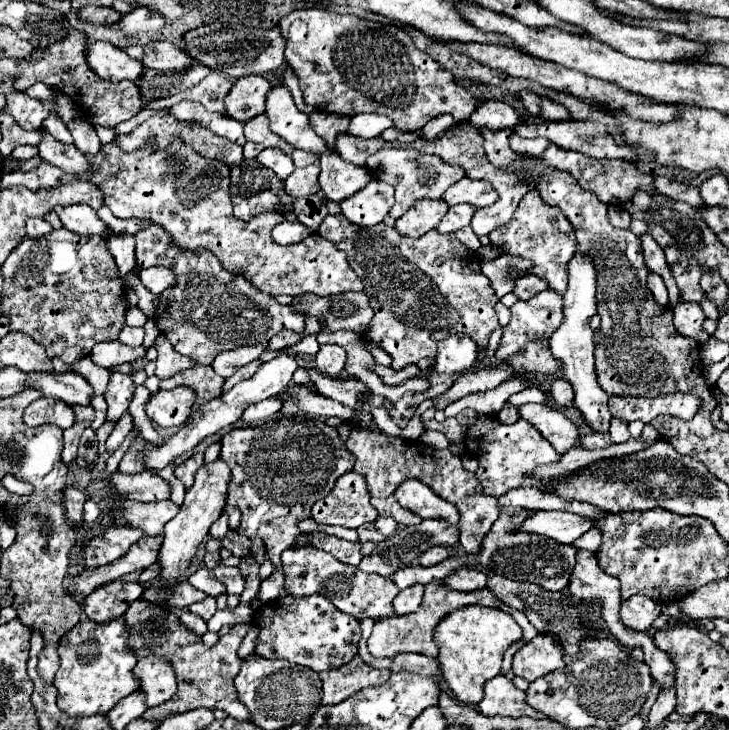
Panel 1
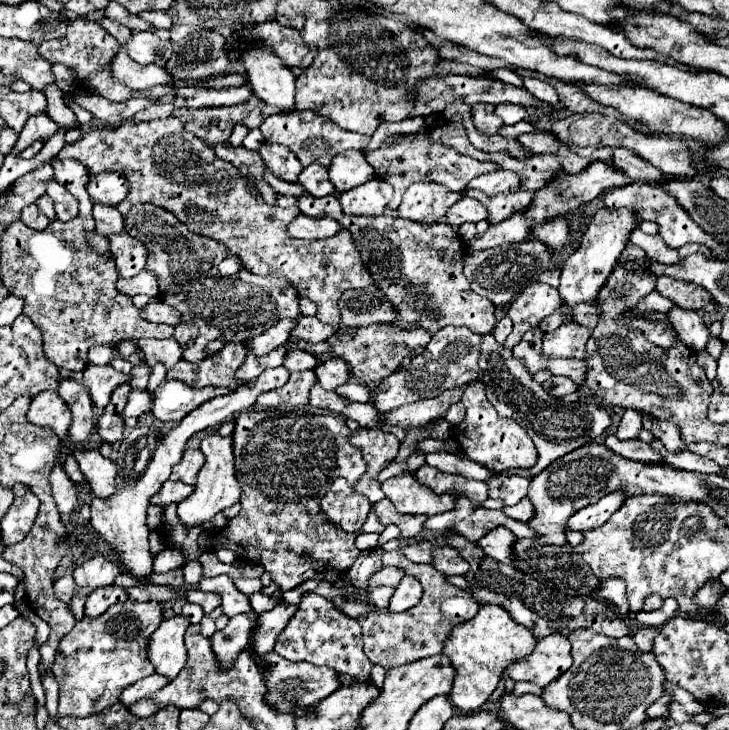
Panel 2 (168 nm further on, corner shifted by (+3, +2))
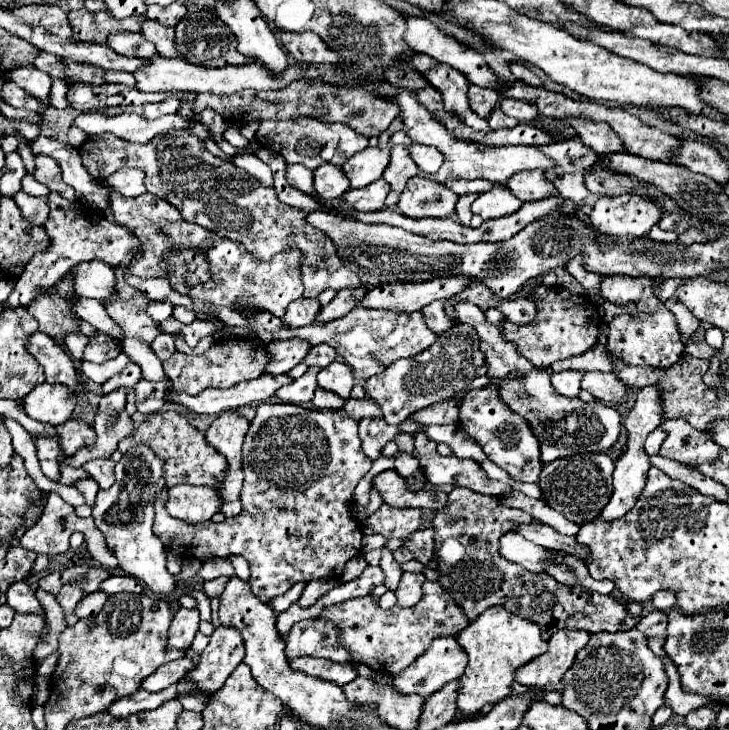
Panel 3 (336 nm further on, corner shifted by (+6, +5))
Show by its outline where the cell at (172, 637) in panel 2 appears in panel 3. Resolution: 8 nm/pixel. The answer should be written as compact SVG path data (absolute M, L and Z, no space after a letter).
M181 608L175 616L175 620L171 622L169 628L169 648L177 648L177 650L185 650L191 646L195 634L199 630L199 610L187 610Z

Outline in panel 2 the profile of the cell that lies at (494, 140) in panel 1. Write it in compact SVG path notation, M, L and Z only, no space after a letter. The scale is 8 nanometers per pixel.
M476 103L472 107L472 121L482 135L496 135L500 125L504 125L502 119L494 115L494 105L488 103Z

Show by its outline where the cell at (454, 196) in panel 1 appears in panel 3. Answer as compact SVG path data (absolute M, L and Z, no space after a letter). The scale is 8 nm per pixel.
M525 170L509 178L507 186L511 192L523 200L523 202L533 202L533 200L543 200L549 196L559 196L557 188L545 180L545 172L541 170Z

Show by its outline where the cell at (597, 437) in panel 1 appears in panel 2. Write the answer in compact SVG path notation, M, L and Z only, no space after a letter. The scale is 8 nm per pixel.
M606 437L604 443L608 449L616 451L622 457L628 457L632 461L650 461L650 463L658 463L662 461L660 455L656 451L652 451L652 447L648 443L642 443L640 439L628 439L628 441L620 441L616 437Z

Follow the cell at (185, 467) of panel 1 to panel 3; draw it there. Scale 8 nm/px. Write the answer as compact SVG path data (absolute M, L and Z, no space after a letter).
M173 410L147 416L147 420L129 438L121 440L119 452L125 454L127 448L135 448L140 444L150 447L163 460L163 476L167 488L175 484L191 484L191 486L207 486L219 490L223 486L223 478L227 472L225 456L221 456L213 446L209 446L205 434L199 432L195 426L191 426L185 416Z

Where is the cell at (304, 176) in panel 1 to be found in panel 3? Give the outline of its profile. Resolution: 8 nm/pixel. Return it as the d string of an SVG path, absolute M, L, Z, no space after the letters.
M323 164L315 170L315 190L321 198L339 198L351 188L345 172L339 166Z

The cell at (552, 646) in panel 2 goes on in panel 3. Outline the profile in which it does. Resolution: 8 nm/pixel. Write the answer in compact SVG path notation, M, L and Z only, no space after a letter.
M559 630L551 636L549 640L549 650L539 656L537 660L531 660L529 664L525 664L523 668L519 668L515 674L515 682L521 682L525 686L533 686L533 688L541 688L541 690L557 690L561 692L561 680L565 676L565 672L571 668L577 652L581 648L585 648L589 640L589 632L583 632L583 630Z

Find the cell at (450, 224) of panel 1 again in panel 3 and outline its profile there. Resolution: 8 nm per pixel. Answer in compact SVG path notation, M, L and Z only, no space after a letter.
M495 184L489 192L481 194L471 210L473 214L479 214L483 220L489 220L489 218L501 218L501 216L509 216L513 212L517 212L517 208L521 208L521 200L517 200L517 196L513 196L509 192L507 186L503 184Z

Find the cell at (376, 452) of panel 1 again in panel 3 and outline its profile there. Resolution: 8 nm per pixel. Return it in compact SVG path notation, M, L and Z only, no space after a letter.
M509 532L505 536L501 536L501 556L505 556L511 562L521 564L525 570L541 574L545 572L545 568L549 564L559 564L555 556L549 556L549 552L545 548L541 548L539 544L533 544L529 540L525 540L521 534L517 532Z

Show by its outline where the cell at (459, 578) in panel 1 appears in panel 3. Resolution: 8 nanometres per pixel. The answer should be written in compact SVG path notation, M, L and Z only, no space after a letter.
M417 530L413 536L401 542L407 550L413 552L415 560L419 560L427 568L435 568L435 542L433 542L433 532L429 530Z

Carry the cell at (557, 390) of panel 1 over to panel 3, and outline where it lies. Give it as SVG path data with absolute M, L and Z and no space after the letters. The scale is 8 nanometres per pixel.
M563 370L557 374L551 374L551 384L553 384L555 392L559 392L561 396L577 398L581 392L583 374L585 374L583 370Z

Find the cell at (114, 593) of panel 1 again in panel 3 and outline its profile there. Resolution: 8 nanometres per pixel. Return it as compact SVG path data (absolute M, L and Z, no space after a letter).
M93 592L93 594L85 594L81 598L81 602L75 608L75 614L79 618L89 618L89 616L97 616L103 608L103 604L107 602L107 594L105 592Z

